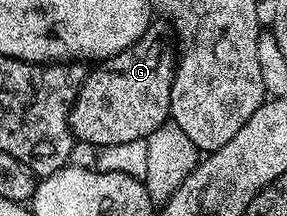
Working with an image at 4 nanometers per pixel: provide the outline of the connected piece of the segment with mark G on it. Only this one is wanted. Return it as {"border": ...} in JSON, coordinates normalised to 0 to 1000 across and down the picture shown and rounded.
{"border":[[[551,130],[509,139],[491,185],[477,185],[418,250],[355,273],[334,301],[345,310],[307,338],[303,366],[289,375],[268,426],[254,500],[240,519],[247,620],[265,648],[279,662],[307,657],[324,685],[498,648],[551,583],[585,560],[596,523],[596,412],[617,282],[617,213],[589,171],[585,144],[571,139],[551,139]]]}

